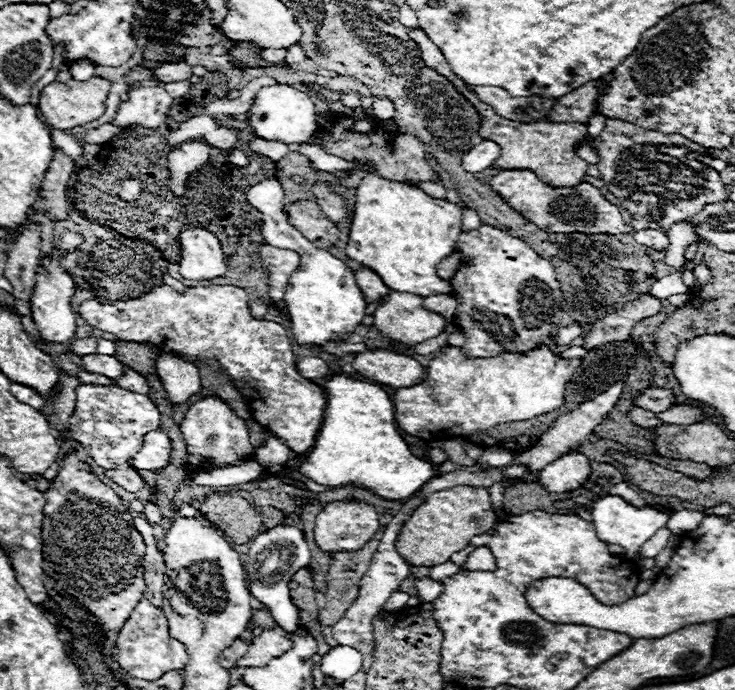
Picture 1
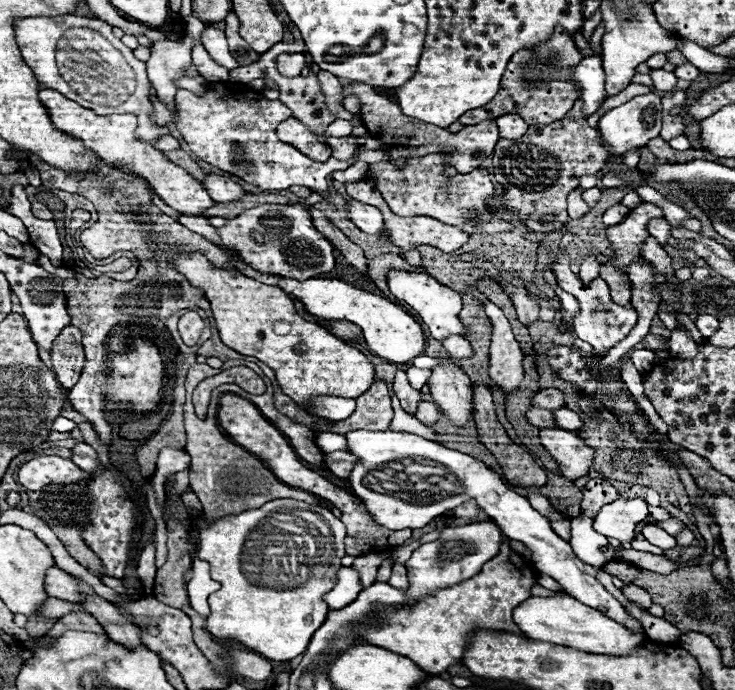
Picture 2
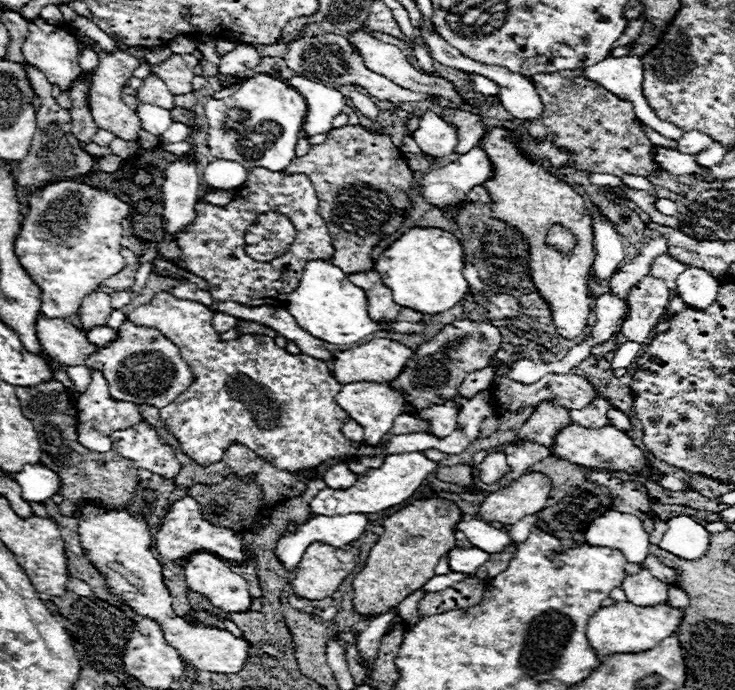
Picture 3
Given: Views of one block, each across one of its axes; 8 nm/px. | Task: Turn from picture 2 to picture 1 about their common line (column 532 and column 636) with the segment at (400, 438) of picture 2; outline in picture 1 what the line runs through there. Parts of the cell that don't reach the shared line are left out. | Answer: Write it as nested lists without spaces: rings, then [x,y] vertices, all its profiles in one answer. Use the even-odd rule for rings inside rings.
[[[604,496],[598,502],[594,502],[592,506],[592,522],[596,528],[596,534],[600,540],[604,540],[606,544],[618,544],[624,548],[624,558],[638,562],[638,550],[642,548],[642,544],[646,540],[650,540],[660,528],[666,526],[670,518],[670,512],[646,506],[646,508],[634,508],[632,504],[624,502],[620,496]]]

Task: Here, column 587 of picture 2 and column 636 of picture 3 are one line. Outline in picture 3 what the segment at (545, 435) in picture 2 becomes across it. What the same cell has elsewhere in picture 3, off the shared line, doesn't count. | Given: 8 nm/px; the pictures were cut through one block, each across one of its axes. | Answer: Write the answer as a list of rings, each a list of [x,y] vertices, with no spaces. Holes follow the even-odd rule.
[[[570,424],[556,434],[552,454],[560,460],[568,460],[584,468],[604,468],[604,470],[614,470],[614,472],[642,474],[642,476],[644,476],[644,470],[650,470],[648,458],[644,456],[644,452],[634,444],[632,438],[628,438],[626,432],[616,430],[614,426],[584,428],[584,426]]]

